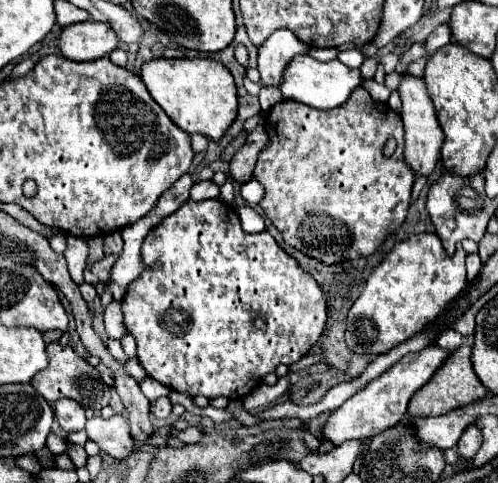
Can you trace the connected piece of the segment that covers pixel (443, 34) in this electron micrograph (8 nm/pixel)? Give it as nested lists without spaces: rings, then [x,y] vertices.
[[[440,25],[438,29],[434,29],[428,39],[424,41],[424,47],[426,51],[432,55],[434,51],[438,51],[440,47],[444,47],[446,43],[450,43],[450,27],[448,25]]]

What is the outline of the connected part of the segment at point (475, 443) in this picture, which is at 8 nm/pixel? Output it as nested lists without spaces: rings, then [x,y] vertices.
[[[470,425],[470,427],[466,427],[466,431],[462,433],[462,437],[458,441],[458,453],[464,459],[472,459],[478,453],[480,445],[482,445],[482,433],[476,425]]]

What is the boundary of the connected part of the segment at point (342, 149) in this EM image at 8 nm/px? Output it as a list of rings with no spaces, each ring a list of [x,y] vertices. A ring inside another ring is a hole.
[[[358,87],[358,91],[354,91],[342,107],[334,107],[334,111],[314,111],[314,107],[306,107],[304,103],[280,101],[270,109],[264,127],[270,145],[258,157],[254,179],[258,179],[266,191],[260,207],[288,245],[332,265],[372,255],[384,239],[404,223],[416,177],[402,155],[402,119],[388,103],[374,101],[364,87]],[[390,137],[398,141],[398,147],[392,157],[384,157],[382,149]]]

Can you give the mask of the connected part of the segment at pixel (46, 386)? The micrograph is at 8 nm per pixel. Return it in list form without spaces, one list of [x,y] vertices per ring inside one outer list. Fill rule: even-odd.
[[[50,343],[46,347],[48,357],[50,357],[50,365],[40,371],[34,379],[32,385],[34,389],[50,403],[68,397],[78,401],[84,409],[92,409],[92,411],[100,411],[102,407],[106,407],[110,403],[110,387],[102,381],[100,371],[96,367],[92,367],[88,361],[84,361],[82,357],[78,357],[70,345],[60,345],[60,343]]]

